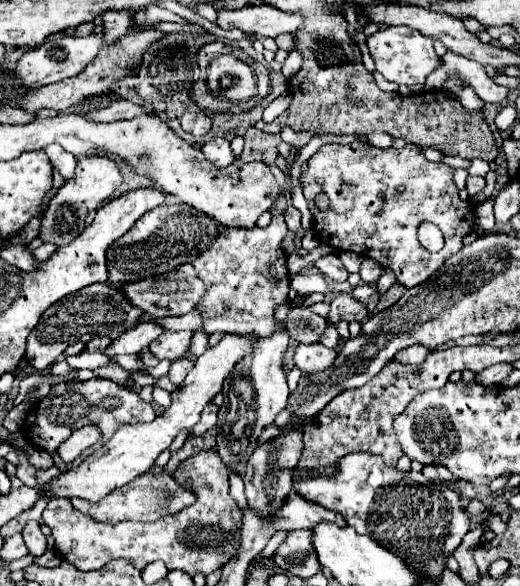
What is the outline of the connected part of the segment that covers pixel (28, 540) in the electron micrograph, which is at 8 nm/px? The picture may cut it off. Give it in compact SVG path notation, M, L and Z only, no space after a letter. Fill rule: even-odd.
M29 521L29 523L25 525L23 537L25 537L25 545L27 545L27 549L29 549L31 555L39 557L39 555L43 555L43 553L47 551L47 539L45 539L45 535L41 533L37 521Z

